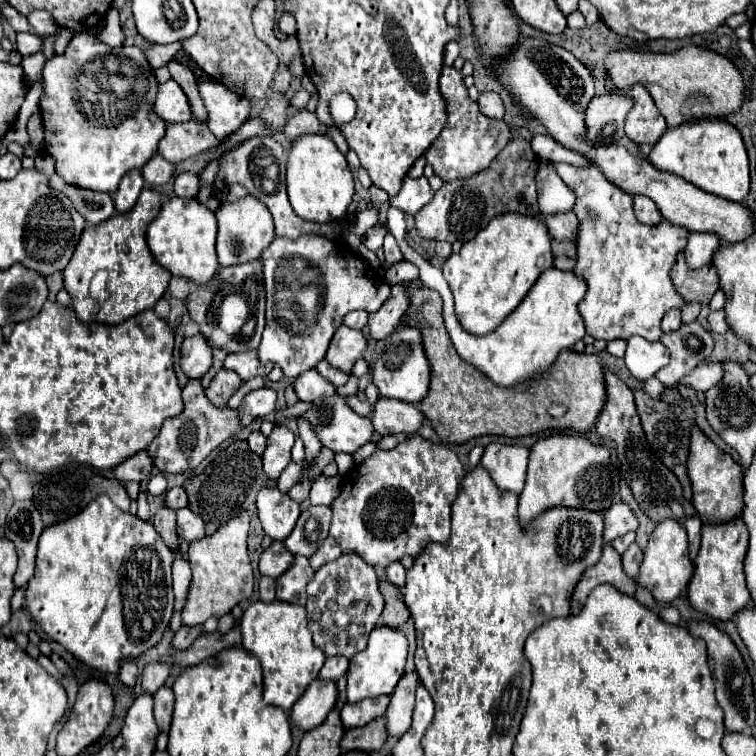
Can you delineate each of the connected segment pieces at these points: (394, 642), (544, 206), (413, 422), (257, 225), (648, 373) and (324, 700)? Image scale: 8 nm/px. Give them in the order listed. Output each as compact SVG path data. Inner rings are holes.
M377 625L369 635L369 643L363 651L359 651L347 669L347 701L357 703L361 699L373 699L379 695L391 695L397 681L405 671L407 661L407 637L391 627Z
M541 161L537 175L537 191L539 191L539 209L541 215L559 215L573 211L575 193L555 175L555 169L549 161Z
M377 399L371 413L371 423L381 435L411 435L421 427L423 413L413 403L403 403L397 399Z
M245 197L241 201L237 201L237 203L223 203L215 211L215 215L217 215L217 225L219 225L219 233L217 233L217 257L219 257L219 265L221 267L243 265L243 263L251 263L251 261L259 259L261 253L275 239L275 229L273 229L271 213L257 199Z
M631 337L627 339L625 351L625 365L633 377L639 381L655 377L659 367L669 363L669 349L661 341L647 341L645 337Z
M315 679L307 687L303 697L289 711L291 723L303 733L307 733L327 717L327 713L335 707L335 701L337 701L337 685L331 681Z

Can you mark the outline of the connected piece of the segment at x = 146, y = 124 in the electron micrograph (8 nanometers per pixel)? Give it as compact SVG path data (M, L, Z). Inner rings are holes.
M91 33L75 35L71 39L71 43L67 45L67 51L63 55L57 55L57 57L45 61L43 77L45 77L45 95L41 99L41 117L43 117L45 151L55 157L57 173L67 183L77 185L77 187L95 189L95 191L115 193L119 187L119 181L123 179L123 175L127 171L141 169L157 153L157 145L159 145L161 137L165 135L165 121L159 119L159 115L155 115L155 109L153 109L159 83L157 83L155 73L153 73L151 65L147 63L145 55L137 47L111 49L109 45L99 41ZM97 57L111 61L111 63L109 61L103 63L107 71L117 71L119 77L131 81L129 93L125 93L123 97L113 93L109 89L109 81L107 81L109 77L87 79L85 75L79 75L79 65L95 61ZM87 91L93 91L97 101L87 101Z

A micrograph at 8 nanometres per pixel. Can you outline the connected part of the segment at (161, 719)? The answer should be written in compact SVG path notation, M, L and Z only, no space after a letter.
M159 687L157 693L153 695L155 701L155 721L161 731L169 731L171 725L171 715L173 715L173 691L169 687Z

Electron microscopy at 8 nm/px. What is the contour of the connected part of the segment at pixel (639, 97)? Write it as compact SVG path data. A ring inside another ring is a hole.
M633 85L633 87L623 89L621 93L625 93L627 97L633 99L633 107L629 111L624 125L625 135L637 145L643 145L643 143L655 145L657 139L665 133L667 125L665 125L663 115L655 107L655 101L649 95L647 87Z

